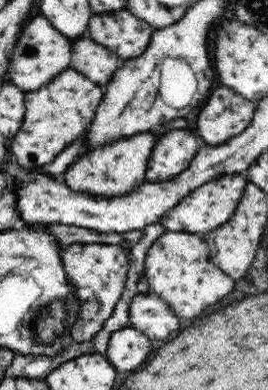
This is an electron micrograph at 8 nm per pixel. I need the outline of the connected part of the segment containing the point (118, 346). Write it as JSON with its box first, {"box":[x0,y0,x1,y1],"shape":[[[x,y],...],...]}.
{"box":[105,326,151,372],"shape":[[[128,326],[111,333],[105,355],[121,372],[137,370],[151,356],[151,339],[140,330]]]}

